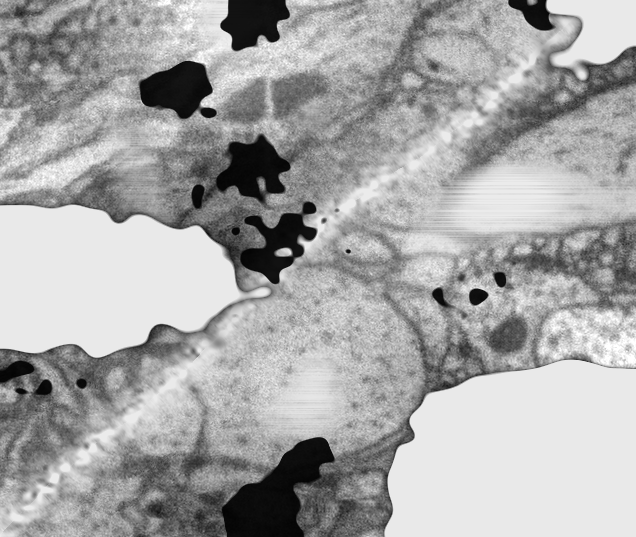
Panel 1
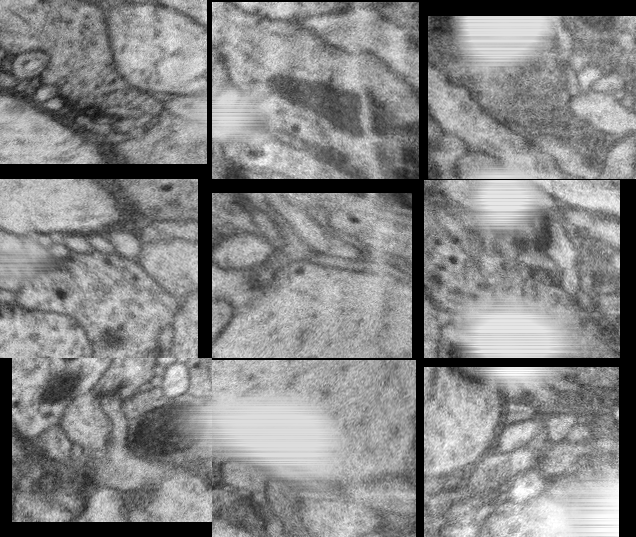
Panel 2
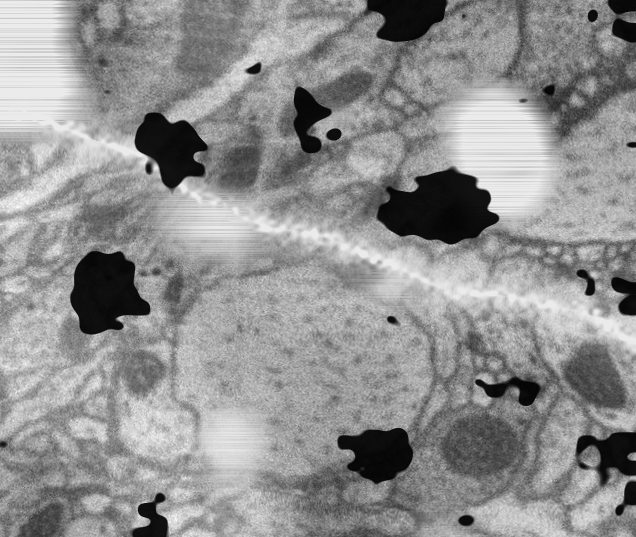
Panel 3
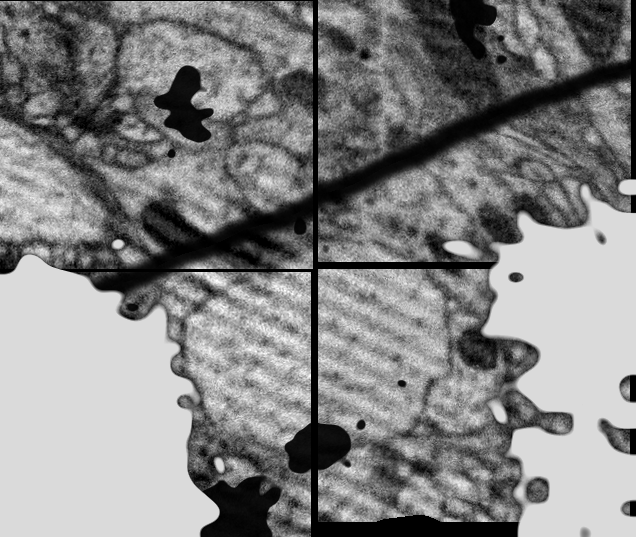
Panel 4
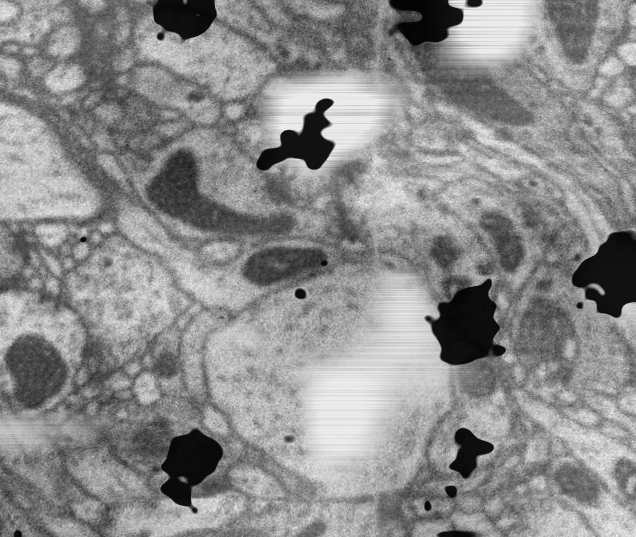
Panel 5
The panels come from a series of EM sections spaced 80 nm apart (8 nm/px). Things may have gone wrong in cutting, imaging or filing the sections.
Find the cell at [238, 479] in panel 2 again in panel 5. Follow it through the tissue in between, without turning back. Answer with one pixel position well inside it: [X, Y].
[251, 479]

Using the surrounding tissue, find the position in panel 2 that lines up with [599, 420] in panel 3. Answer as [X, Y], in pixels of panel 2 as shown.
[58, 419]

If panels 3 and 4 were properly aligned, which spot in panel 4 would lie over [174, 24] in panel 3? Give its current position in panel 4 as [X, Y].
[487, 39]

